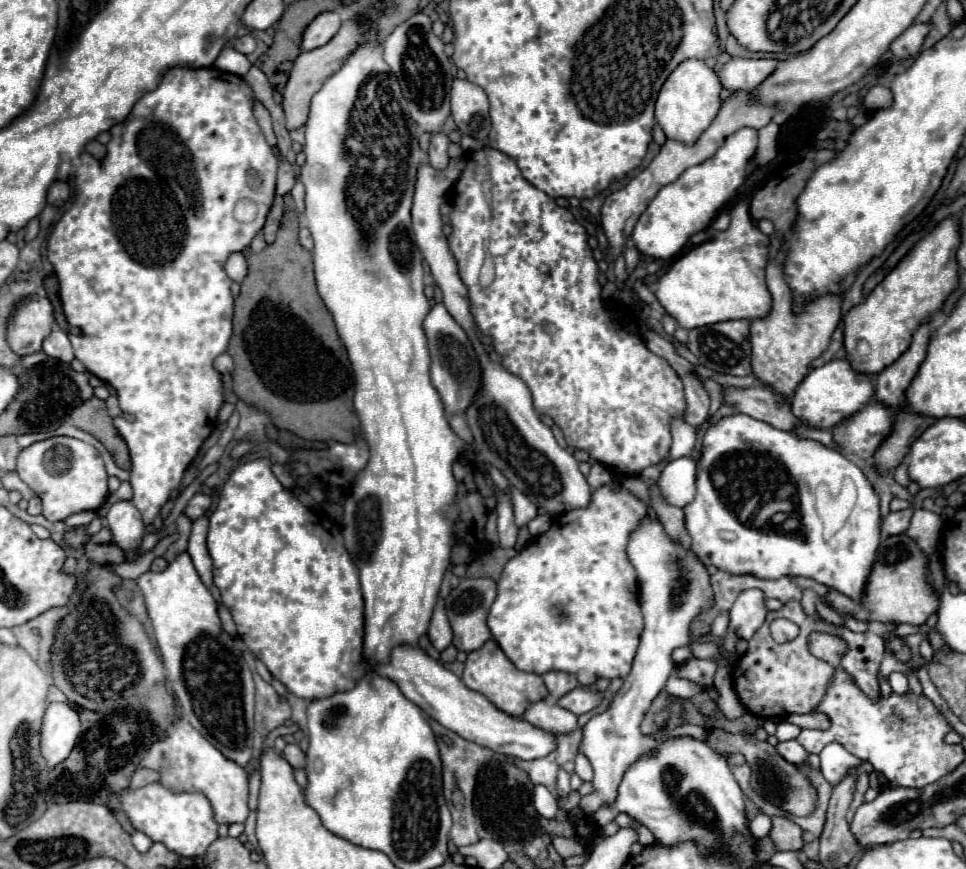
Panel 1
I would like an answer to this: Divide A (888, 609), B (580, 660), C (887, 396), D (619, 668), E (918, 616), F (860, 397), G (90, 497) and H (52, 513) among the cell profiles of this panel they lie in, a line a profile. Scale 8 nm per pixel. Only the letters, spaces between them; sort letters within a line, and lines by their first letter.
A E
B D
C
F
G H

